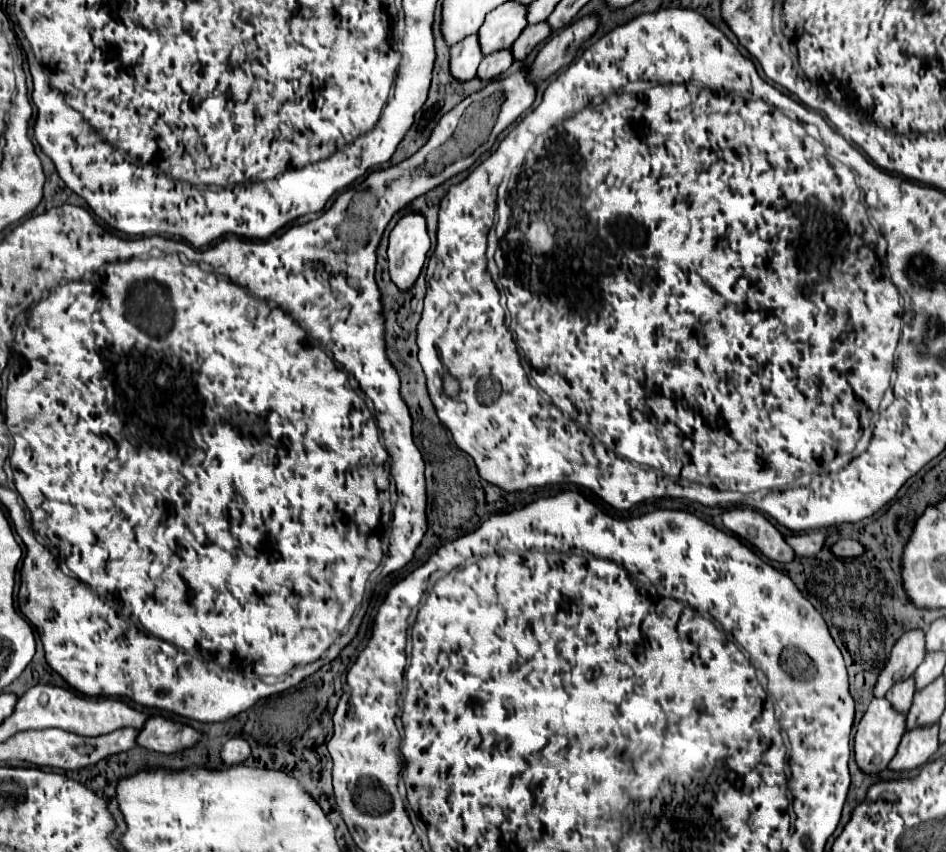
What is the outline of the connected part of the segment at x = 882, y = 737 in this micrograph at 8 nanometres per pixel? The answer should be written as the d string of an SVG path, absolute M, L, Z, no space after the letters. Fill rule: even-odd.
M873 699L867 713L863 715L863 719L857 727L857 735L855 735L853 753L855 753L855 761L857 761L859 769L867 775L881 773L889 765L893 755L897 753L897 747L899 747L903 733L905 733L905 715L897 713L889 705L887 699Z

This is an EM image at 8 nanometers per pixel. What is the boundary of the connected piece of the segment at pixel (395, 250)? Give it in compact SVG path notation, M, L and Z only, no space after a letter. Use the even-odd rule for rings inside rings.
M407 213L391 231L387 249L389 277L401 291L409 291L415 285L429 247L431 243L421 213Z

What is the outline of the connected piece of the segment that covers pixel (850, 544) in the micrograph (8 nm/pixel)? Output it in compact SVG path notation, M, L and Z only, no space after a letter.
M841 539L835 545L831 545L831 553L835 557L841 557L841 559L857 557L863 553L863 545L859 541L853 541L853 539Z

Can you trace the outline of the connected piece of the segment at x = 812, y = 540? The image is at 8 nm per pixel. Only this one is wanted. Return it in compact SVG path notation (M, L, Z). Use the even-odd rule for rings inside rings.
M821 531L785 537L785 541L793 549L795 557L813 557L813 555L817 555L823 547L823 539L825 539L825 535Z

